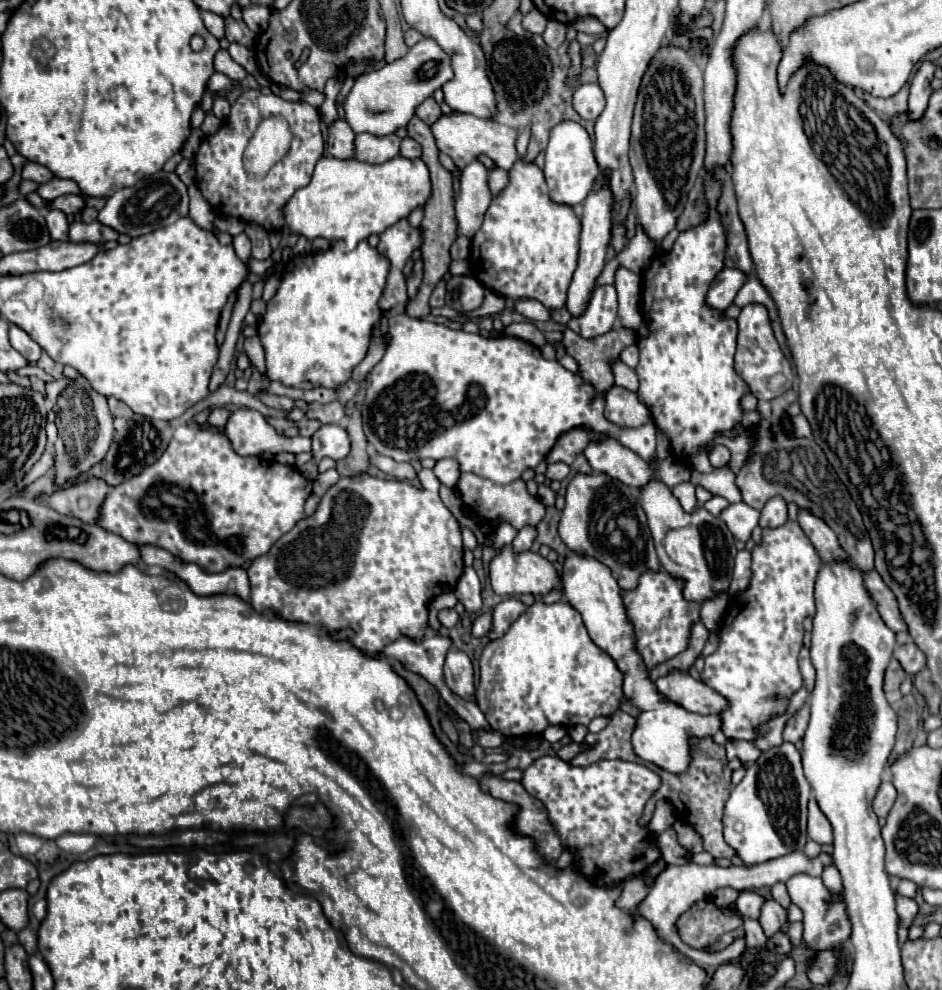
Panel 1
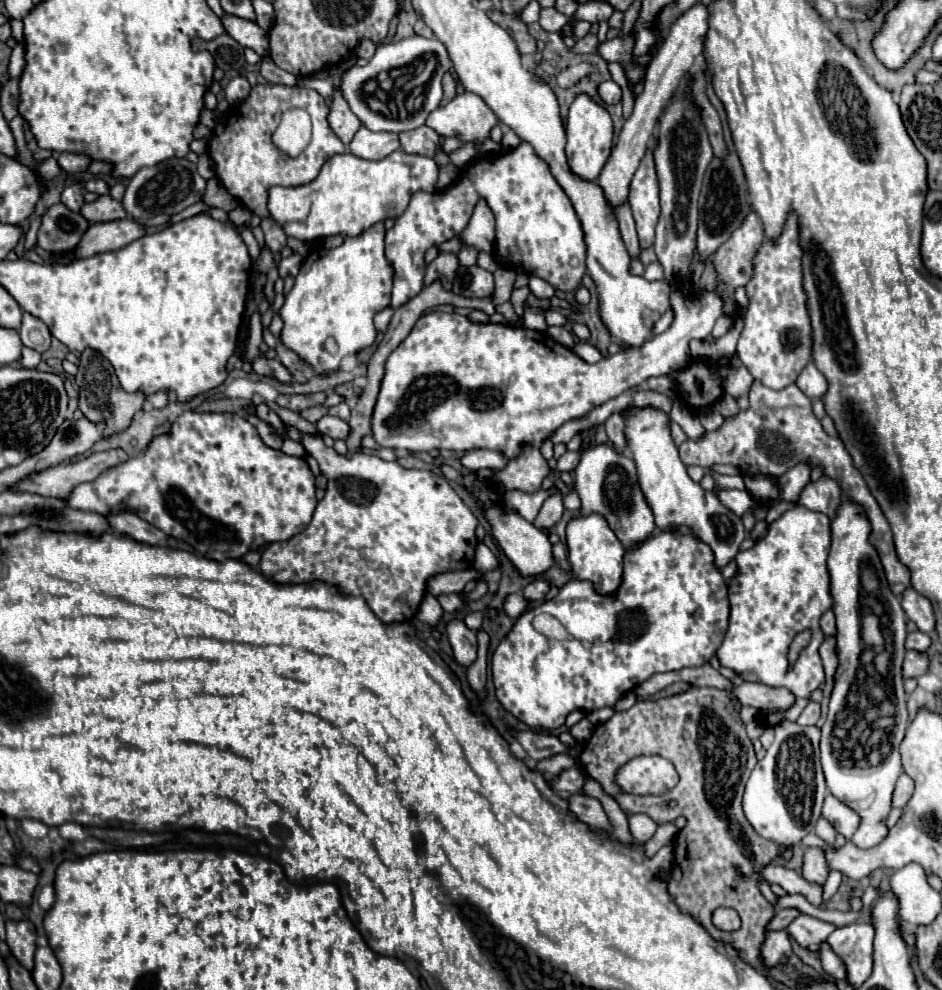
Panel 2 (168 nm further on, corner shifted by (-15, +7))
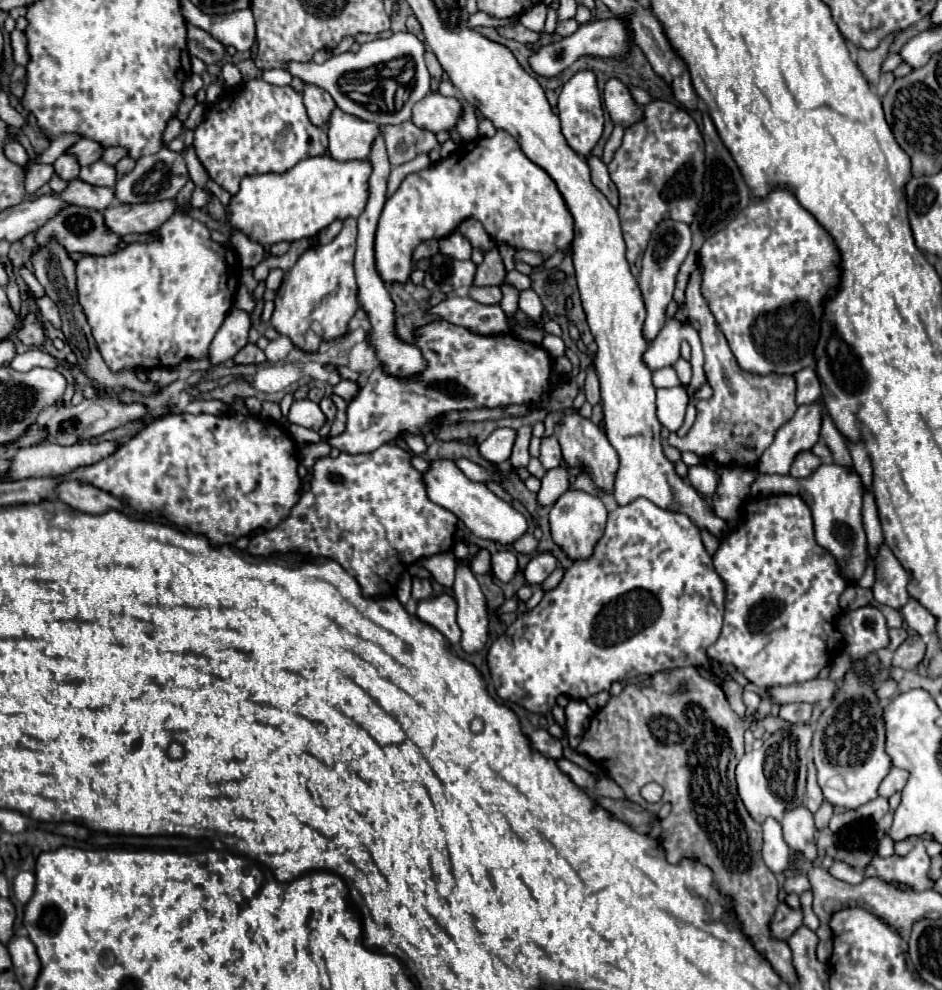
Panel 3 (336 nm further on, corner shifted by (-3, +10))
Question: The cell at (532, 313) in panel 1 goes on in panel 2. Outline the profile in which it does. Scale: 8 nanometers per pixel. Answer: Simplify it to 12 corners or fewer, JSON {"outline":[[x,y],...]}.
{"outline":[[530,277],[528,287],[538,299],[552,299],[554,287],[544,279]]}

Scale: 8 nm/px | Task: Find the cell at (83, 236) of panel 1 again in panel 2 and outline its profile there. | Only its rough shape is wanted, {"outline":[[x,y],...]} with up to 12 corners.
{"outline":[[108,195],[86,203],[80,213],[88,223],[128,217]]}

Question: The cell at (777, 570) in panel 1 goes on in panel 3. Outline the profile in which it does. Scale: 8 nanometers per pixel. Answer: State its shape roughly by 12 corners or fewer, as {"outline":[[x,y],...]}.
{"outline":[[800,496],[750,498],[712,556],[708,656],[758,686],[844,648],[848,586]]}

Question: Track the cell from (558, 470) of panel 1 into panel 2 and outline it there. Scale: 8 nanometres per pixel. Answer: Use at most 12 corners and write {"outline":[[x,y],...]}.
{"outline":[[566,451],[558,459],[558,471],[574,471],[578,451]]}

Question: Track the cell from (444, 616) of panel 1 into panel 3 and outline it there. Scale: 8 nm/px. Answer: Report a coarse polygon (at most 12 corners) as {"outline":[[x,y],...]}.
{"outline":[[412,578],[412,600],[432,596],[428,578]]}

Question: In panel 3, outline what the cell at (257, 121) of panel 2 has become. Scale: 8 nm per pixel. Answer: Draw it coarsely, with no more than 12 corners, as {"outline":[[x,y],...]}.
{"outline":[[262,78],[228,90],[194,130],[230,194],[286,172],[328,138],[302,96]]}

